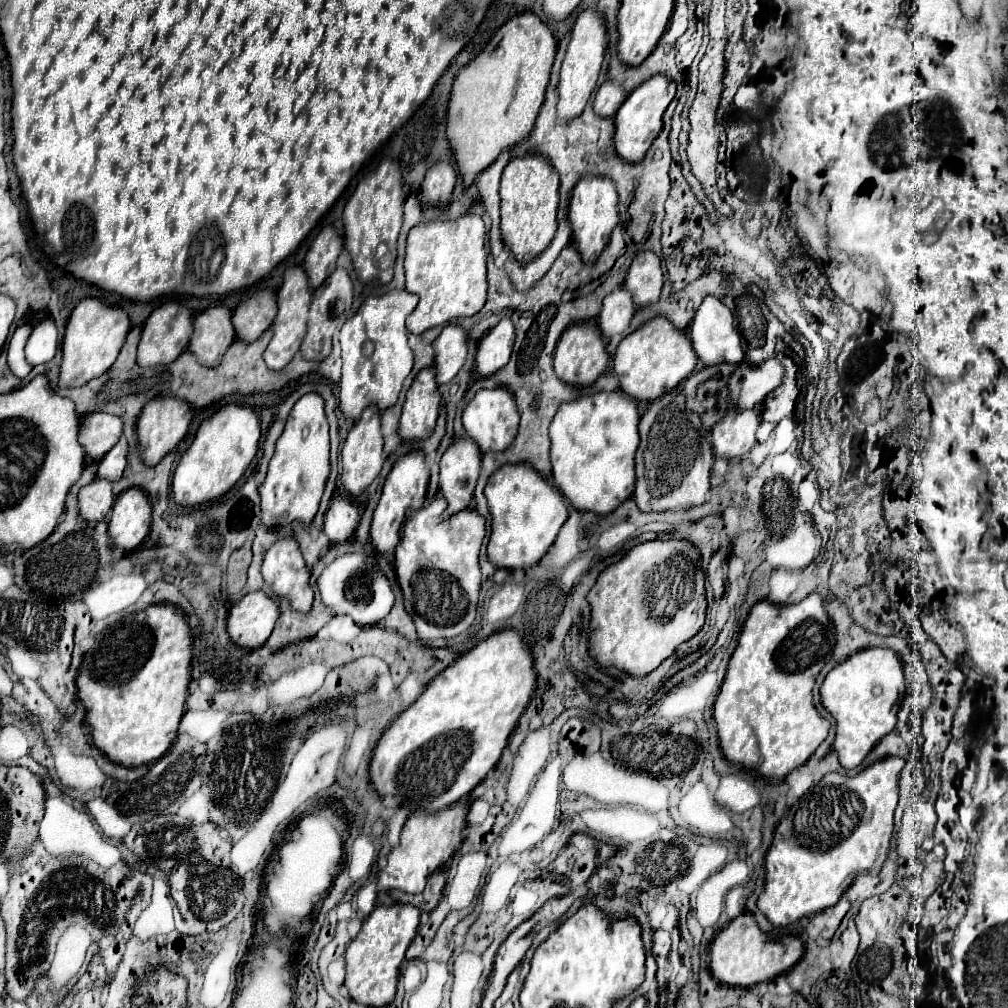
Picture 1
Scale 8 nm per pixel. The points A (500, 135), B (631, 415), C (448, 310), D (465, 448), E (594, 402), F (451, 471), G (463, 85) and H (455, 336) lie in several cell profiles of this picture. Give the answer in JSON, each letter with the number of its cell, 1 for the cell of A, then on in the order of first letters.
{"A":1,"B":2,"C":3,"D":4,"E":2,"F":4,"G":1,"H":5}

